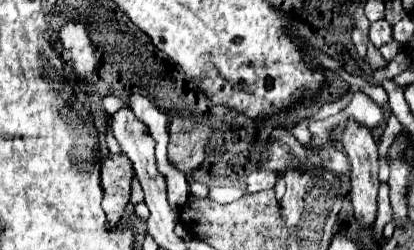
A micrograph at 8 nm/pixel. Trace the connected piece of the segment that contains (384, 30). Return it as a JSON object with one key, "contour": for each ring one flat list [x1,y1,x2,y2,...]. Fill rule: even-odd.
{"contour":[[379,20,376,23,370,25,370,41,376,45,376,47,382,47,390,41,394,41,394,35,392,35,392,26,386,20]]}

